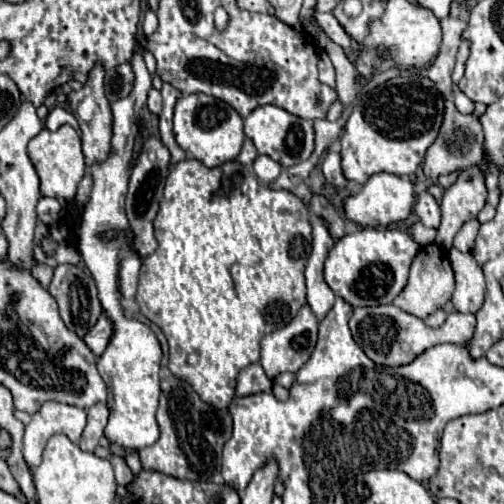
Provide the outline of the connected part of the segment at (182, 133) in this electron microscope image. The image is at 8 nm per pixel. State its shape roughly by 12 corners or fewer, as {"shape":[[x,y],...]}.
{"shape":[[206,94],[174,106],[174,138],[216,168],[238,156],[242,118]]}

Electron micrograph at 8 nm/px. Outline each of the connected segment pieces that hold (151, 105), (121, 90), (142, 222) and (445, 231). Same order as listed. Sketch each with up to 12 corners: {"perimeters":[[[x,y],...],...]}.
{"perimeters":[[[158,90],[148,94],[148,110],[162,112],[162,96]],[[128,62],[108,68],[104,78],[110,102],[126,98],[134,72]],[[148,136],[132,168],[126,216],[144,258],[158,246],[154,218],[170,152]],[[480,166],[460,170],[442,194],[434,242],[452,248],[456,232],[486,204]]]}

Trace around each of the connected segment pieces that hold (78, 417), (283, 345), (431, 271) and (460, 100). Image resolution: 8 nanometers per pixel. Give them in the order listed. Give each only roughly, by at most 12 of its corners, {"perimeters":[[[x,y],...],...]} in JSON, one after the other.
{"perimeters":[[[46,402],[24,430],[22,452],[30,468],[54,434],[78,442],[86,412]],[[304,304],[290,324],[264,336],[268,378],[296,372],[318,338],[318,318]],[[440,246],[418,250],[392,304],[426,318],[450,300],[454,272]],[[454,92],[462,114],[474,112],[474,102],[464,92]]]}

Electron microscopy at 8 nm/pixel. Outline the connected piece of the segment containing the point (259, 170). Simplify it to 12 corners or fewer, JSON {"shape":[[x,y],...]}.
{"shape":[[268,156],[254,160],[254,174],[262,184],[274,182],[282,166]]}

